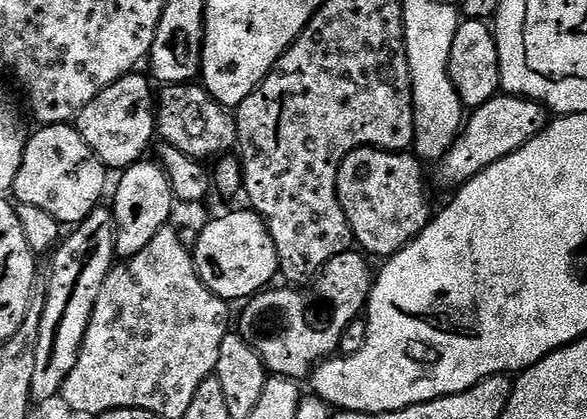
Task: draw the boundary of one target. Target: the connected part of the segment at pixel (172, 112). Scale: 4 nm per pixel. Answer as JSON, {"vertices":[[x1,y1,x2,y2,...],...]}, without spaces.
{"vertices":[[200,83,192,84,167,84,156,93,155,111,157,114,156,135,164,143,175,146,183,154,187,154,193,160,202,162,208,161,208,156,213,156,216,152,229,154,237,148,237,118,230,109,221,104,210,94]]}

